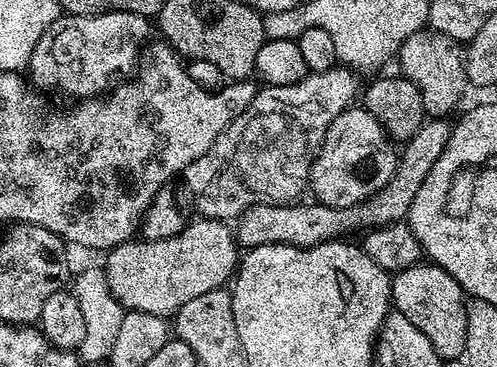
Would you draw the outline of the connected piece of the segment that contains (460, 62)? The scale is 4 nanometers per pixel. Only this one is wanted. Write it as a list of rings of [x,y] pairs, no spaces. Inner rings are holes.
[[[422,28],[401,45],[400,58],[400,73],[411,79],[419,88],[426,115],[429,118],[452,115],[452,110],[460,104],[461,97],[464,96],[465,90],[467,91],[462,47],[446,34],[434,34],[432,30]]]

